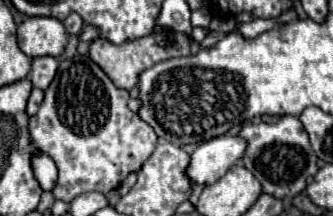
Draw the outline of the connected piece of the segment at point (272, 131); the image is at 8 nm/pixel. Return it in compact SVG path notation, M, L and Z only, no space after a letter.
M287 115L281 117L277 123L249 123L241 129L239 135L249 143L243 163L261 181L263 193L267 195L291 199L301 193L307 187L309 179L317 173L317 155L313 153L309 135L297 117Z

